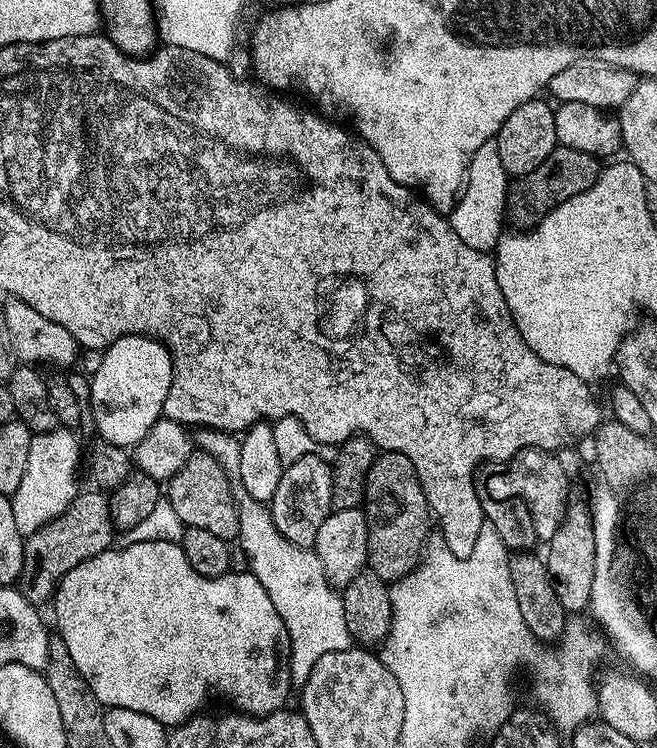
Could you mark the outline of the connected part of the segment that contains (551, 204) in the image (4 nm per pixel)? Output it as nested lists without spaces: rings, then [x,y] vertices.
[[[557,146],[554,151],[530,174],[517,176],[511,181],[506,201],[506,216],[512,220],[517,229],[527,230],[533,228],[550,210],[554,210],[571,196],[582,194],[590,188],[599,178],[602,164],[597,157],[590,153],[583,153],[580,149]]]

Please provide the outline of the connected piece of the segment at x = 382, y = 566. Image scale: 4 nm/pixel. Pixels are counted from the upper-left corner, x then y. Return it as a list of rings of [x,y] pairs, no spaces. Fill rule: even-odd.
[[[381,451],[372,464],[372,469],[384,474],[388,480],[398,482],[398,496],[402,498],[406,512],[408,512],[406,522],[404,522],[404,532],[392,532],[390,536],[384,532],[386,538],[382,540],[382,534],[378,534],[378,530],[376,530],[374,538],[369,538],[367,567],[374,574],[378,574],[378,578],[382,578],[385,582],[395,582],[402,579],[403,576],[410,575],[416,569],[420,557],[426,551],[430,535],[430,529],[428,529],[428,520],[430,521],[428,499],[422,490],[420,475],[416,473],[410,458],[406,458],[406,454]],[[388,538],[390,538],[390,544],[386,544]]]

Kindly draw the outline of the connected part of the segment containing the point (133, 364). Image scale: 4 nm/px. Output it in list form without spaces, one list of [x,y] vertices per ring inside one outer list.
[[[123,336],[103,349],[98,370],[91,373],[90,381],[98,436],[116,447],[132,450],[150,426],[161,419],[172,385],[172,355],[167,346],[150,336]]]

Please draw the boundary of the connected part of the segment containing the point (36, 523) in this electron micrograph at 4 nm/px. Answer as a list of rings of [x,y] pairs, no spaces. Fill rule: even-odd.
[[[58,426],[52,431],[35,433],[30,444],[26,472],[18,490],[10,498],[14,510],[14,524],[20,536],[26,537],[40,529],[46,522],[64,513],[76,496],[76,468],[80,446],[73,429]]]

